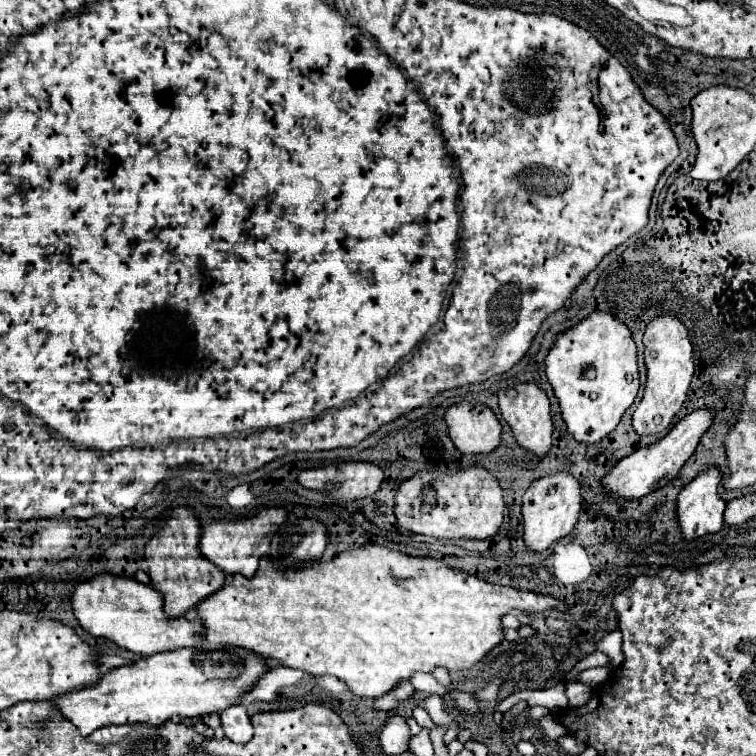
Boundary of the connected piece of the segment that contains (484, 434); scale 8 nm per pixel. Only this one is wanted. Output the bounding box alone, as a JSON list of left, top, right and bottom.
[446,403,500,455]

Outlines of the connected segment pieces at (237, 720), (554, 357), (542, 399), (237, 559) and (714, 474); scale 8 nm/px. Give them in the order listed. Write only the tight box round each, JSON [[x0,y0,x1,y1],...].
[[222,705,252,743],[546,313,638,443],[498,383,552,459],[200,509,286,577],[676,469,726,541]]

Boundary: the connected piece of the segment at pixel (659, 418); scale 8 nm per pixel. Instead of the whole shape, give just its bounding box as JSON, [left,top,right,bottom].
[632,313,694,435]

